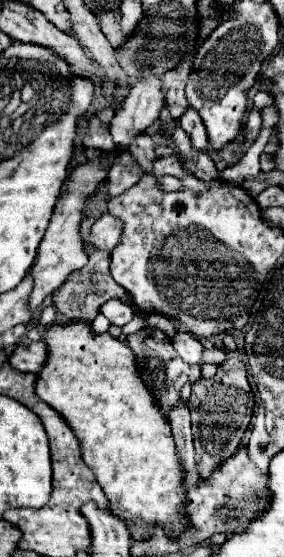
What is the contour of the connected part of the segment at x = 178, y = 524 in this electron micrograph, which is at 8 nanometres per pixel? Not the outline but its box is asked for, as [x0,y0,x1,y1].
[35,320,187,540]

